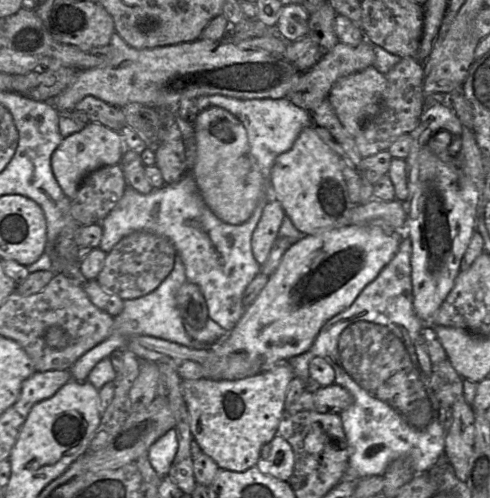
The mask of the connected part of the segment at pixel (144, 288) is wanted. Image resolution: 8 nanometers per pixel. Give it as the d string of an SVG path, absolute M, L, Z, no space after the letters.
M134 232L120 240L107 254L96 280L106 291L122 300L137 299L160 286L171 273L176 257L176 249L168 239L146 232Z

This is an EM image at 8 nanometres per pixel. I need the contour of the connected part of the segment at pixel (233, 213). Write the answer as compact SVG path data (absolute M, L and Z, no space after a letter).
M218 106L208 107L197 114L193 145L193 176L205 203L222 222L243 224L252 216L267 190L267 181L250 152L245 127L229 111Z

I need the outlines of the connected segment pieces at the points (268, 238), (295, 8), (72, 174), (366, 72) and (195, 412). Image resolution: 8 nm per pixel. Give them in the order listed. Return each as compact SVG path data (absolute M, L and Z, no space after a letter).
M275 198L265 205L251 239L252 253L260 266L268 259L285 216L282 205Z
M289 4L281 8L275 33L287 42L293 42L309 32L310 14L301 4Z
M89 122L81 131L63 138L51 156L51 168L65 195L73 199L87 174L102 166L120 164L126 150L120 132Z
M369 66L339 79L327 99L345 130L355 138L364 123L380 110L385 88L385 75Z
M288 362L239 380L182 380L193 440L220 469L244 472L257 465L263 446L276 435L284 411L285 396L295 374Z

